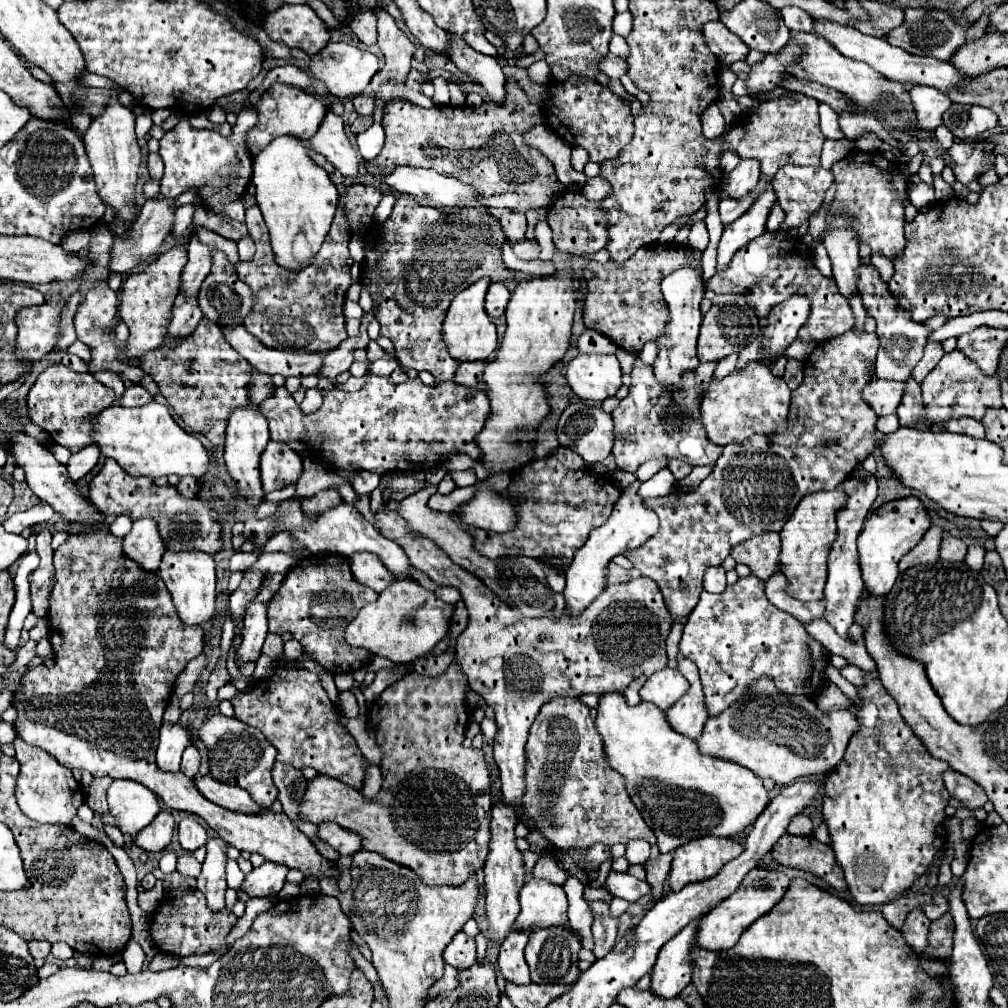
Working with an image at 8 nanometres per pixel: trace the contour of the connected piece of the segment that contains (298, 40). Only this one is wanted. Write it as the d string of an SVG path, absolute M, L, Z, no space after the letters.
M286 4L274 12L268 12L264 20L264 32L288 48L300 48L306 54L316 54L330 40L330 30L306 4Z

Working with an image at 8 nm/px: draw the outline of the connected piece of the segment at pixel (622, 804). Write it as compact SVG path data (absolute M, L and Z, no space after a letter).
M554 698L554 702L542 706L530 728L526 742L526 790L522 812L534 822L534 830L550 840L558 850L588 850L594 844L614 846L626 842L626 834L636 834L636 838L648 840L652 846L656 844L654 832L632 804L622 776L608 766L602 738L596 732L590 710L578 698Z

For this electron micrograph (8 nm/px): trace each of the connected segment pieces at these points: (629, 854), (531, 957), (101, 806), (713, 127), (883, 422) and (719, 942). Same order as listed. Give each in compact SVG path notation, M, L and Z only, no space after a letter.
M630 840L626 846L624 858L630 864L644 864L650 858L650 844L642 842L642 840Z
M554 926L546 930L530 932L530 940L526 946L526 962L530 966L532 982L534 984L572 984L580 970L578 970L578 950L582 948L578 936L564 926Z
M94 778L92 784L88 786L88 794L86 794L86 804L98 812L104 814L108 812L108 804L106 804L106 790L112 784L110 778Z
M712 104L702 114L702 128L706 138L718 138L725 131L725 119L716 104Z
M896 414L878 418L878 430L880 430L882 434L892 434L892 432L898 430L898 426L900 426L900 424L898 424L898 416L896 416Z
M766 868L750 870L750 874L746 874L746 878L742 880L740 888L732 896L722 900L712 912L708 912L700 920L698 930L696 930L696 944L706 950L714 950L714 952L732 948L738 942L738 938L742 936L742 932L754 920L758 920L760 916L764 916L778 904L778 900L786 894L788 884L790 884L790 878L780 870L766 870Z

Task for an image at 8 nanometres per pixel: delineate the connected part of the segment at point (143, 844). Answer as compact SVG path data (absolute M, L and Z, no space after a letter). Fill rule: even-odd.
M160 812L138 836L136 844L146 852L164 852L170 846L176 822L170 812Z

